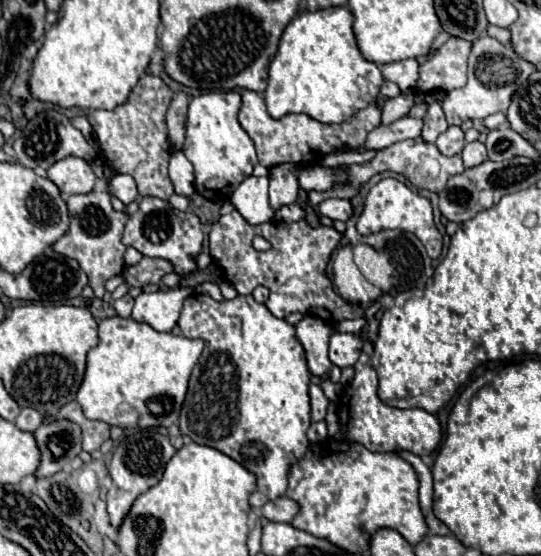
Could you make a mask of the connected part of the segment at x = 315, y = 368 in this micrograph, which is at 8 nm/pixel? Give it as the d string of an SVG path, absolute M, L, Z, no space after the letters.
M303 318L295 328L297 328L297 338L305 348L311 374L321 380L329 380L331 366L333 366L327 356L331 326L327 326L319 318Z

